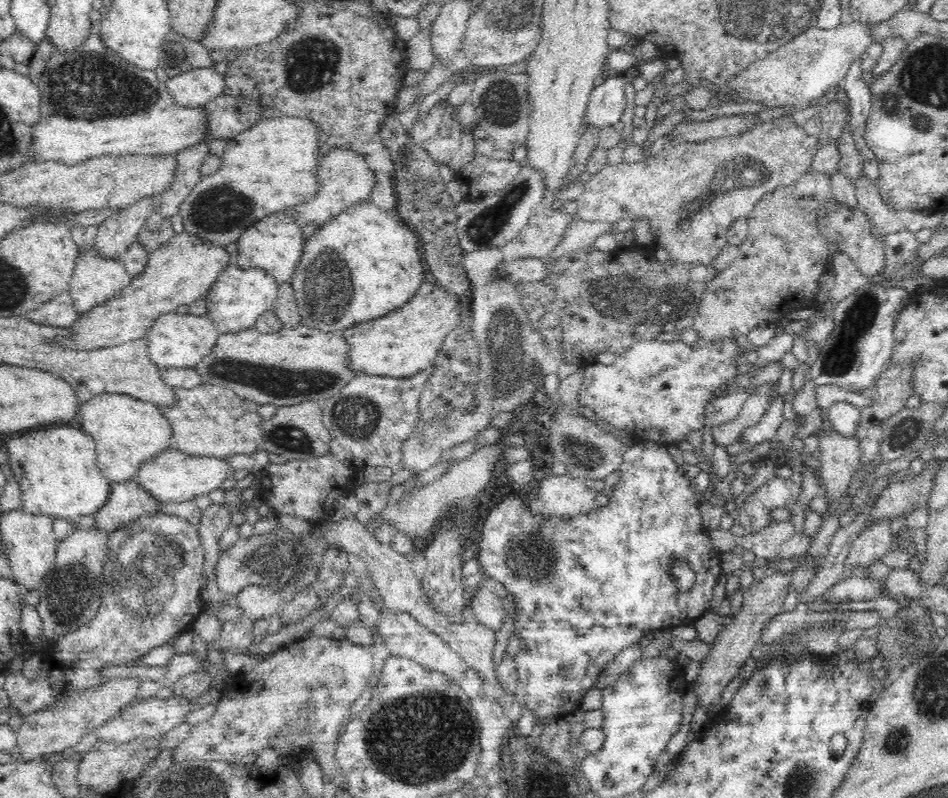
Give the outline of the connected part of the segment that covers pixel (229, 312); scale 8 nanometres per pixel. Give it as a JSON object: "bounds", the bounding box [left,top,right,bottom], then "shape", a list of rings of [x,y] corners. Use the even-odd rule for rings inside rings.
{"bounds":[206,265,279,333],"shape":[[[228,265],[212,284],[206,296],[206,316],[212,320],[221,333],[233,333],[254,327],[256,320],[266,311],[272,310],[279,290],[272,276],[261,268],[243,269],[238,265]]]}

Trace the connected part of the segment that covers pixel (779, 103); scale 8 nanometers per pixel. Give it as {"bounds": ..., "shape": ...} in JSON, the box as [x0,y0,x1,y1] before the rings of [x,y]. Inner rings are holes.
{"bounds":[725,21,876,111],"shape":[[[853,21],[830,30],[808,26],[788,44],[776,48],[766,58],[748,64],[744,71],[728,78],[729,86],[725,90],[740,91],[741,98],[734,100],[737,103],[756,101],[768,109],[787,107],[800,111],[816,104],[832,87],[842,84],[850,64],[861,59],[866,48],[874,42],[876,39],[870,33],[869,23]]]}

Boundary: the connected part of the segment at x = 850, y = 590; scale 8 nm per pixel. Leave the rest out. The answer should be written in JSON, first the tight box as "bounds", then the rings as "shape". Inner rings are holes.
{"bounds":[822,577,885,603],"shape":[[[850,577],[835,581],[822,596],[828,603],[846,603],[877,600],[884,593],[885,582],[870,578]]]}

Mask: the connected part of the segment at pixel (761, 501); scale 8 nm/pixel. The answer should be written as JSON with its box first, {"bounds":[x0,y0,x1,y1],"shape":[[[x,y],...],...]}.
{"bounds":[737,473,800,533],"shape":[[[774,473],[744,502],[737,514],[737,522],[745,528],[746,533],[762,530],[772,522],[772,510],[791,508],[798,502],[800,490],[797,478],[783,479]]]}

